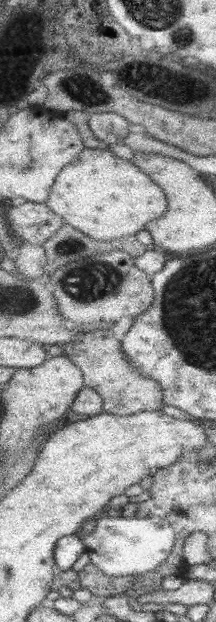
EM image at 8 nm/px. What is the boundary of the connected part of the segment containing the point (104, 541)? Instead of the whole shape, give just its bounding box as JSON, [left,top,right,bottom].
[83,513,176,579]

